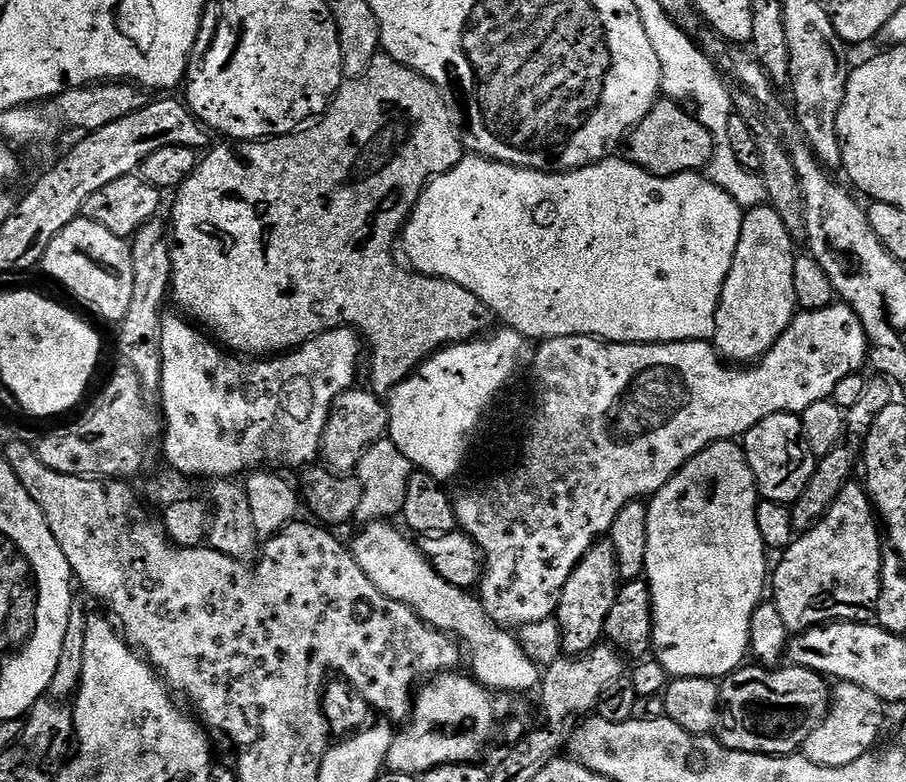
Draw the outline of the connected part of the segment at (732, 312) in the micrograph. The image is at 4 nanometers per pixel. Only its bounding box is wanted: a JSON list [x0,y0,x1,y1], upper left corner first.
[714,206,798,364]

